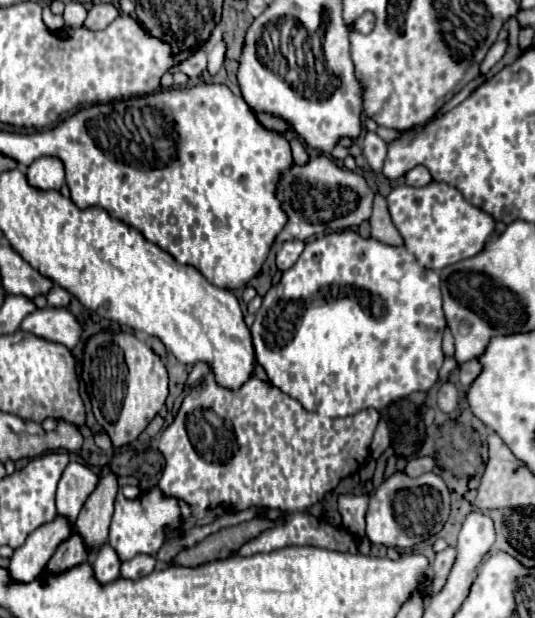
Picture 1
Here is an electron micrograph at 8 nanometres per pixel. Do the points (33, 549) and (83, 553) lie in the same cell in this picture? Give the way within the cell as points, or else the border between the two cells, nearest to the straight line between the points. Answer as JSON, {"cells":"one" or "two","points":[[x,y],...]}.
{"cells":"two","points":[[45,569],[48,560],[52,558],[58,546],[64,540],[67,540],[74,530]]}

